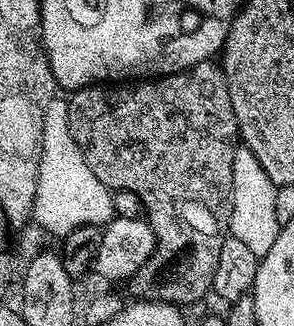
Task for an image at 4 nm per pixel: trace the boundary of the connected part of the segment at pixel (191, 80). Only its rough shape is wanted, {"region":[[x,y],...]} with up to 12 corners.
{"region":[[215,60],[75,90],[70,135],[134,191],[141,301],[209,296],[238,130]]}

